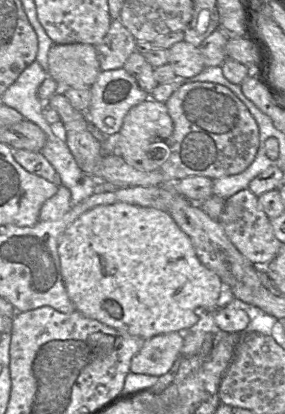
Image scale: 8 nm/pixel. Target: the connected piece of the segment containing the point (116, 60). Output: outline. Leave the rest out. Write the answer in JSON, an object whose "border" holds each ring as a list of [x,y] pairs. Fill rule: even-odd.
{"border":[[[120,18],[112,20],[105,37],[95,45],[100,69],[107,71],[123,68],[135,49],[136,40],[123,26]]]}

